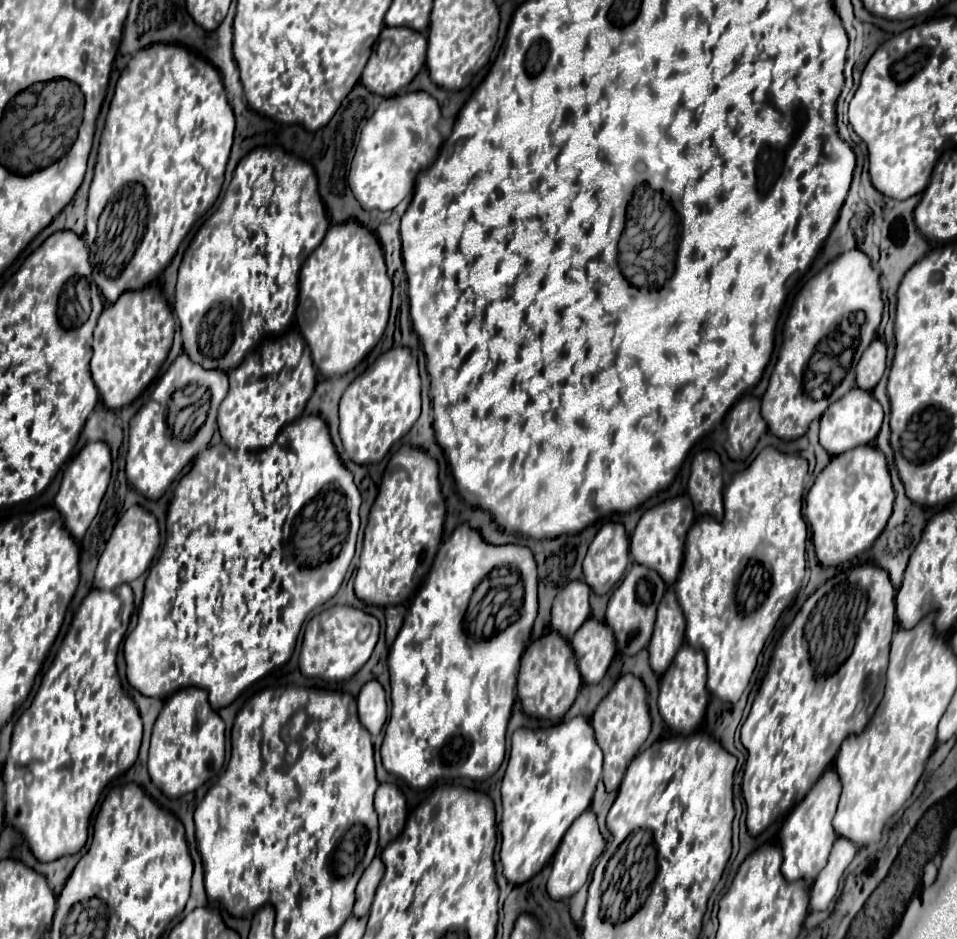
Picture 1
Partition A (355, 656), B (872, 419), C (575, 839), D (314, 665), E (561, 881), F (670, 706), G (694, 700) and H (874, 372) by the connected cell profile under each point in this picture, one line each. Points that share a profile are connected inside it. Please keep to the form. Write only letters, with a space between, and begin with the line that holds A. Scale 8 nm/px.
A D
B
C E
F G
H

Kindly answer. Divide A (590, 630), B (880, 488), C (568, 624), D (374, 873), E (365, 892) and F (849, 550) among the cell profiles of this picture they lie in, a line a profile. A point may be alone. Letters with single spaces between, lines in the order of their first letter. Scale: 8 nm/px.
A
B F
C
D E

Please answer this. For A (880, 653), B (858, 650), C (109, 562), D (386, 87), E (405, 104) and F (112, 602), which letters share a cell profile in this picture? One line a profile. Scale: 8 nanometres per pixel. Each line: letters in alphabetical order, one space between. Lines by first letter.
A B
C
D
E
F

